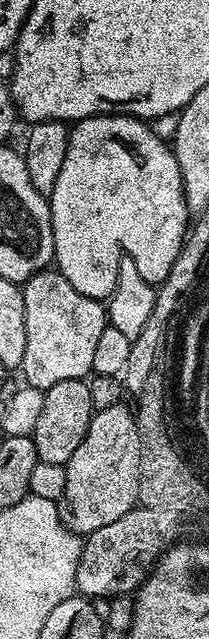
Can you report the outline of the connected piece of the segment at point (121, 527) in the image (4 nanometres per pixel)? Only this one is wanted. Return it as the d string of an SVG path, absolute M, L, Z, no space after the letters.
M136 506L129 514L93 530L83 540L81 558L77 562L75 587L84 598L95 596L123 596L134 593L151 575L155 561L168 547L169 541L179 532L179 516L175 511L149 509Z

